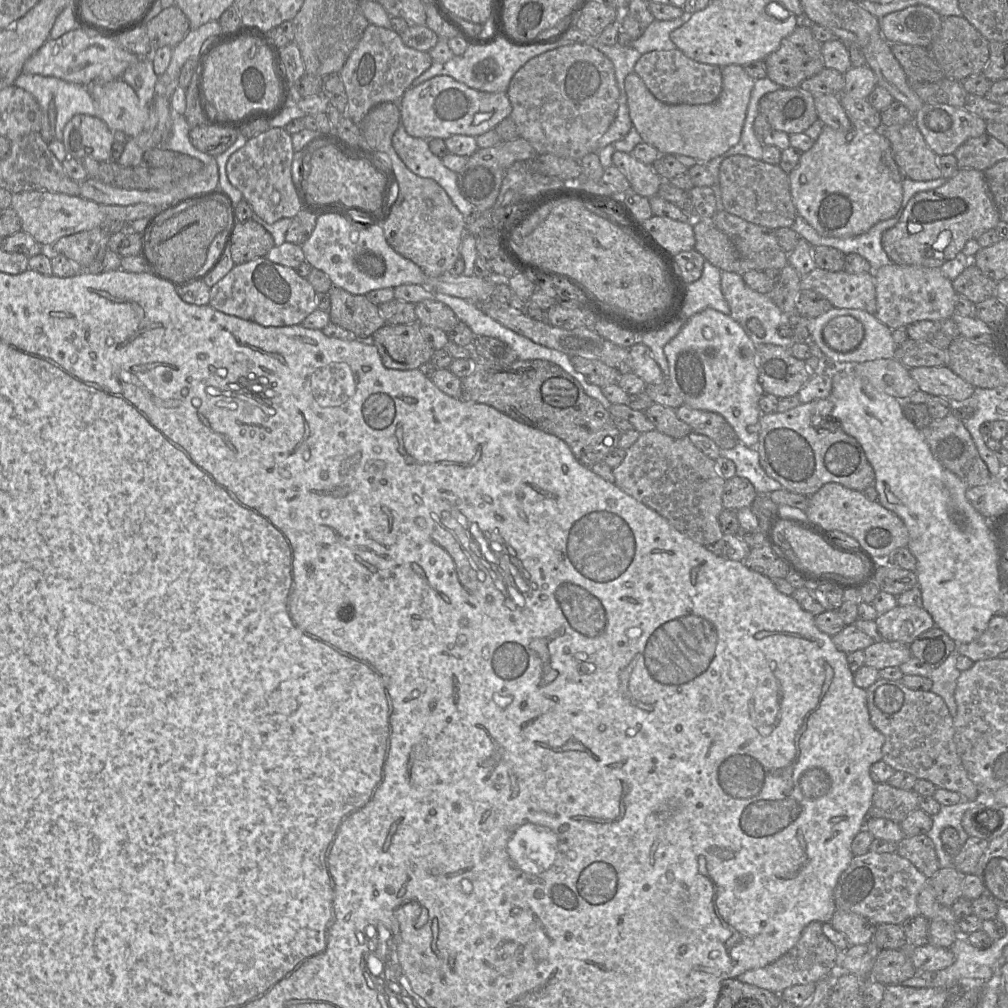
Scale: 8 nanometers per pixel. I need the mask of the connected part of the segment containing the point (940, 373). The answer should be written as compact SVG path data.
M949 367L909 368L910 376L917 382L919 390L931 396L944 397L950 401L969 399L975 387L955 374Z

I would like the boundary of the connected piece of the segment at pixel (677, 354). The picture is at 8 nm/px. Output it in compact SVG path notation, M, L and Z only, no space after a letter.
M706 308L691 316L665 346L669 383L688 406L720 414L734 429L739 441L756 448L760 417L759 399L764 393L758 379L757 346L729 315Z

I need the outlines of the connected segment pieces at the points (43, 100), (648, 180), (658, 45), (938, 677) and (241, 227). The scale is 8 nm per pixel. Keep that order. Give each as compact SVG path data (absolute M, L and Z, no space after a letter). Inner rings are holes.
M24 73L17 77L14 81L14 86L25 90L37 101L41 110L40 134L43 140L49 142L54 139L61 141L65 125L76 114L97 116L96 104L86 86L70 83L56 77ZM51 101L54 102L56 108L55 125L52 125L52 127L50 127L48 118L48 109Z
M615 151L612 165L617 167L630 183L630 190L640 196L650 198L657 194L662 178L651 165L644 164L630 153Z
M683 14L673 20L654 20L649 24L644 33L637 39L632 40L631 46L641 54L651 51L667 51L676 49L670 39L673 30L682 26L691 14Z
M956 649L953 650L941 665L931 670L929 676L933 682L931 692L943 698L953 719L957 714L954 692L961 673L956 668L956 661L959 655Z
M252 219L236 223L229 240L229 251L235 265L266 257L274 246L272 235Z

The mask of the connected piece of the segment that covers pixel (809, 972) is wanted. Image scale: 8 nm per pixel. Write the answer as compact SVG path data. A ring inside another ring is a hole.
M811 922L801 933L798 942L784 955L773 963L740 974L737 979L771 992L780 994L783 990L794 985L817 983L822 978L839 972L840 951L825 936L822 923Z

